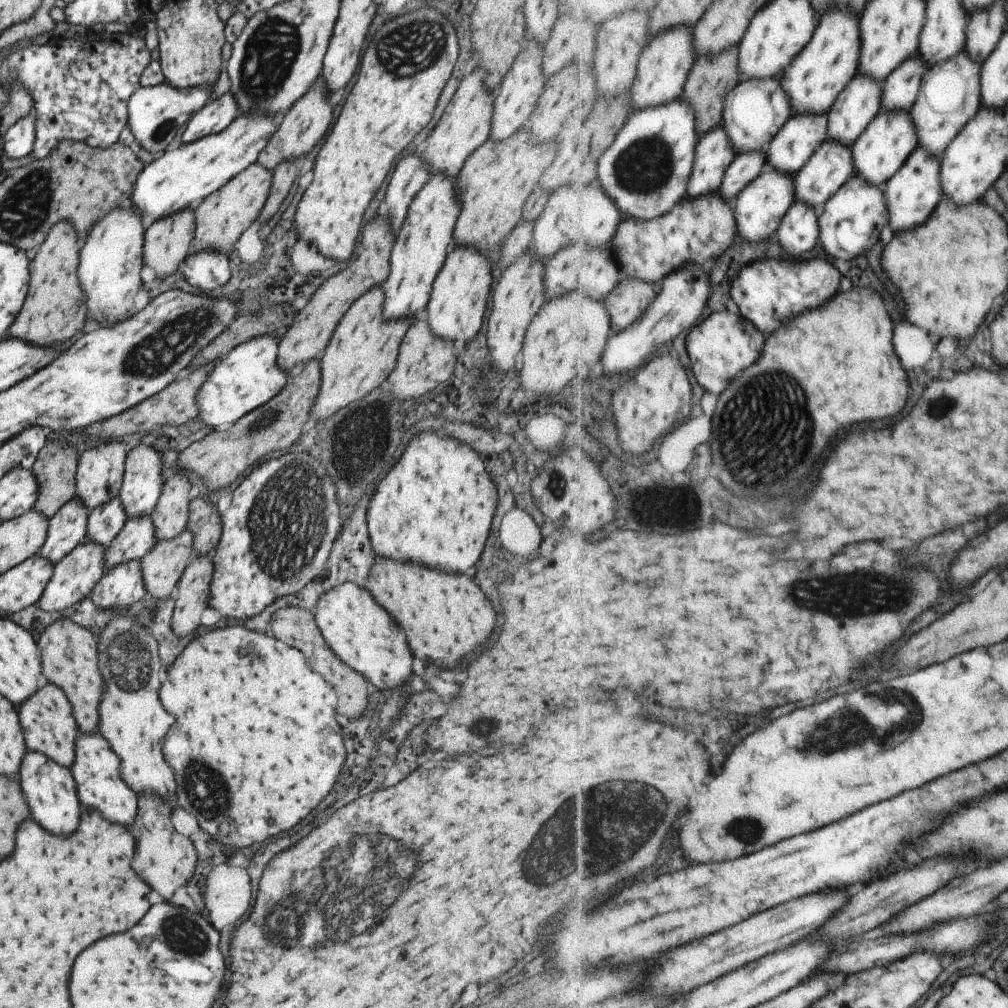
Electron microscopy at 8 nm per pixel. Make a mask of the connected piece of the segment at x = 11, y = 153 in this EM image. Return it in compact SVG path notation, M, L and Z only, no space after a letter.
M33 112L21 117L3 134L3 153L7 158L21 158L30 153L35 138L35 119Z

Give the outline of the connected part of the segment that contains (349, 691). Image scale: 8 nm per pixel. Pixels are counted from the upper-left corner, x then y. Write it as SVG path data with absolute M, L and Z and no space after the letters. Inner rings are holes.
M287 605L271 614L269 626L271 626L271 632L277 640L301 650L301 654L305 656L304 660L309 664L310 669L319 674L327 684L331 684L331 688L335 692L335 698L337 698L337 708L335 710L339 714L347 716L347 718L355 718L357 722L364 721L365 694L367 694L367 690L365 690L367 688L365 686L366 678L356 670L351 670L349 666L345 666L343 662L339 662L339 658L335 658L335 654L331 654L332 650L320 635L314 615L303 608Z

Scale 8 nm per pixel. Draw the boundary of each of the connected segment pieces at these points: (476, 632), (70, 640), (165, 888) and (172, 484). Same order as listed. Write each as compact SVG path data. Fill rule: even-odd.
M377 558L364 587L403 628L413 656L441 668L453 668L465 654L481 646L495 624L489 600L465 574L441 574L415 562Z
M65 617L49 623L35 641L39 649L42 680L58 686L65 693L79 731L84 733L97 731L97 709L103 679L98 671L95 636L90 630Z
M151 793L137 794L136 815L128 827L135 841L131 868L139 874L149 888L159 893L161 900L167 900L175 889L185 885L195 870L196 850L189 837L185 837L173 829L169 816L173 811L171 806L161 797Z
M181 472L171 474L162 489L150 519L156 540L168 539L186 528L188 521L189 482Z

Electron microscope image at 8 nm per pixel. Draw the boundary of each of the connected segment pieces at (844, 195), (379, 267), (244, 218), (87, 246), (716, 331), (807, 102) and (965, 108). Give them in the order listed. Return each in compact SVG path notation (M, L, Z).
M855 174L820 209L821 246L827 254L835 258L857 258L869 252L879 242L881 230L889 222L890 214L884 187L874 185Z
M375 215L361 230L357 258L353 262L349 262L349 266L345 269L325 280L312 294L308 303L298 311L287 330L279 336L276 354L276 365L279 368L288 372L296 364L301 364L301 362L306 364L319 352L323 352L336 324L341 320L351 303L370 288L380 285L388 277L393 243L394 234L390 218Z
M253 163L203 198L199 206L194 208L195 230L191 252L219 251L225 256L229 255L243 229L257 220L271 183L272 171Z
M126 201L119 207L109 209L82 241L76 276L84 296L84 305L87 305L86 318L89 320L101 324L105 320L119 320L119 316L121 320L126 317L125 312L131 307L133 296L141 285L143 235L142 218Z
M723 310L709 315L699 326L694 326L685 339L695 379L705 390L721 394L741 370L750 368L762 357L766 337L758 326L739 311Z
M839 8L823 14L819 30L810 44L799 53L782 76L782 85L790 96L793 113L829 113L843 90L859 75L861 55L859 14Z
M963 50L957 57L944 60L941 64L929 68L925 73L916 103L911 110L916 129L918 130L920 146L927 149L932 155L941 158L947 147L955 140L955 137L966 128L966 124L973 120L983 107L982 104L982 64L972 59L968 52Z

